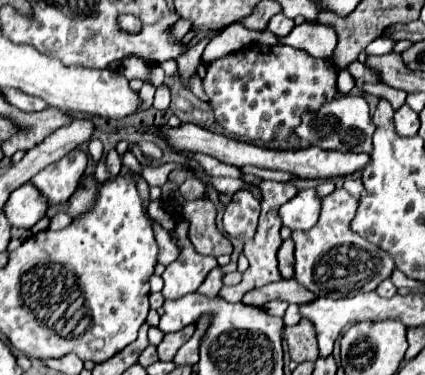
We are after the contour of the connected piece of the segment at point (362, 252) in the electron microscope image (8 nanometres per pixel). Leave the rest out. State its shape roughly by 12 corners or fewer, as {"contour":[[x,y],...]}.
{"contour":[[353,196],[323,198],[293,232],[295,280],[317,296],[371,292],[391,256],[349,232]]}

